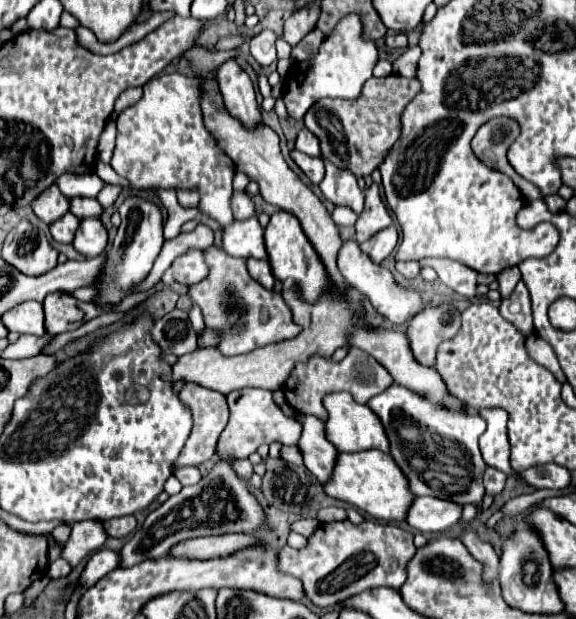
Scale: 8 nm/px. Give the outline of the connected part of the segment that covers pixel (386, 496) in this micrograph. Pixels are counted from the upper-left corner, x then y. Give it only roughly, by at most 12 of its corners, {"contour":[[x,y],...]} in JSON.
{"contour":[[339,453],[327,495],[405,521],[415,495],[393,457]]}

